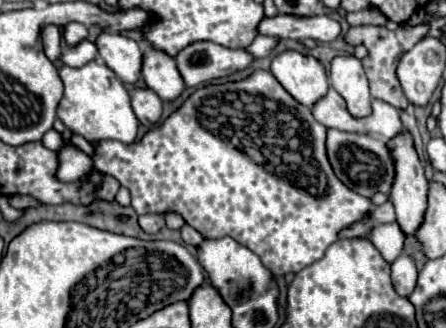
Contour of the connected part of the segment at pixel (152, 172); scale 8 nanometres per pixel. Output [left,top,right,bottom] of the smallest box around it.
[95,71,373,275]

